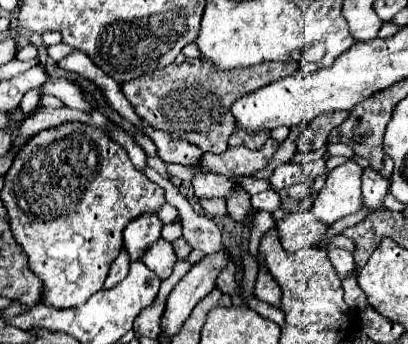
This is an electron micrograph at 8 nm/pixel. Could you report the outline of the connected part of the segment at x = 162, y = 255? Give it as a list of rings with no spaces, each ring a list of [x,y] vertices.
[[[159,239],[157,243],[153,243],[149,247],[149,251],[141,259],[143,259],[143,263],[147,263],[147,267],[151,271],[157,273],[159,279],[167,279],[171,275],[171,271],[173,271],[175,261],[177,261],[173,245],[167,243],[167,241],[163,241],[163,239]]]

